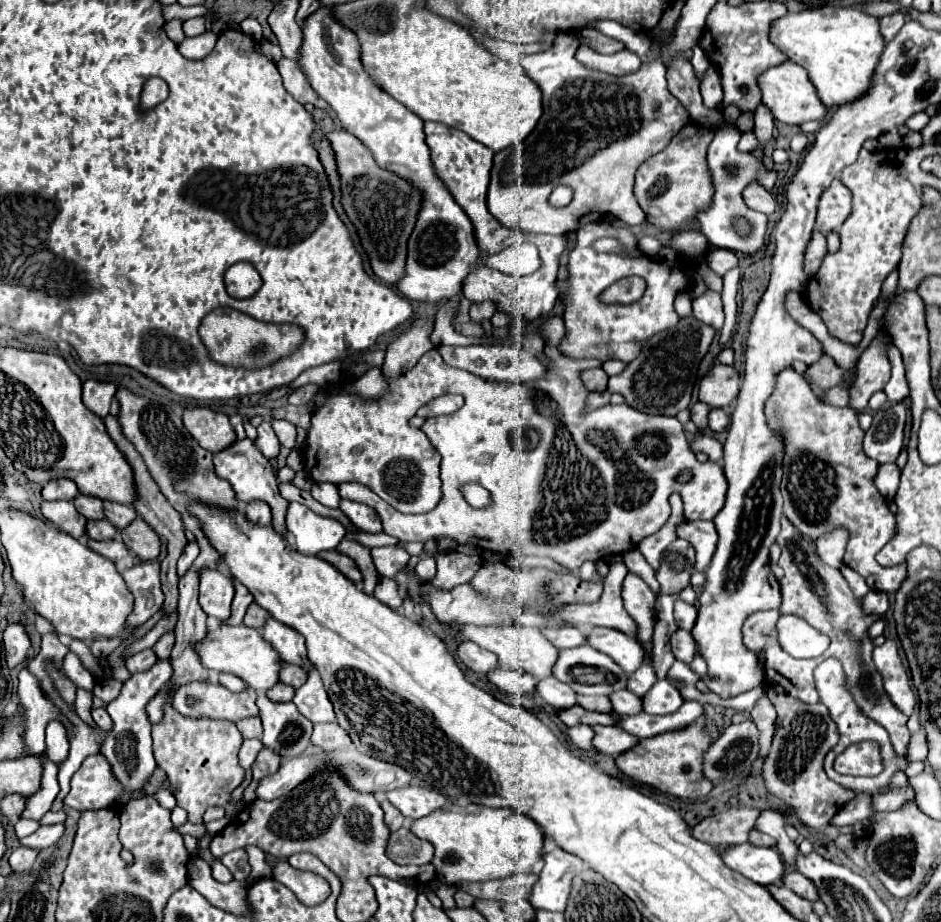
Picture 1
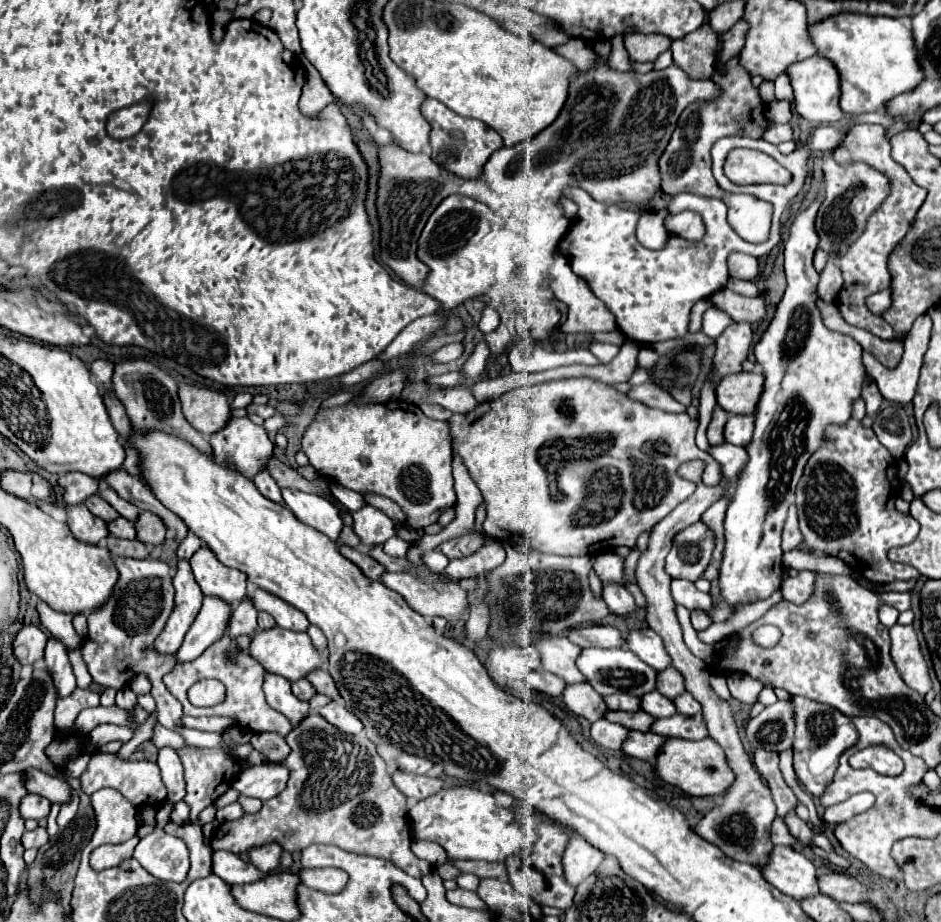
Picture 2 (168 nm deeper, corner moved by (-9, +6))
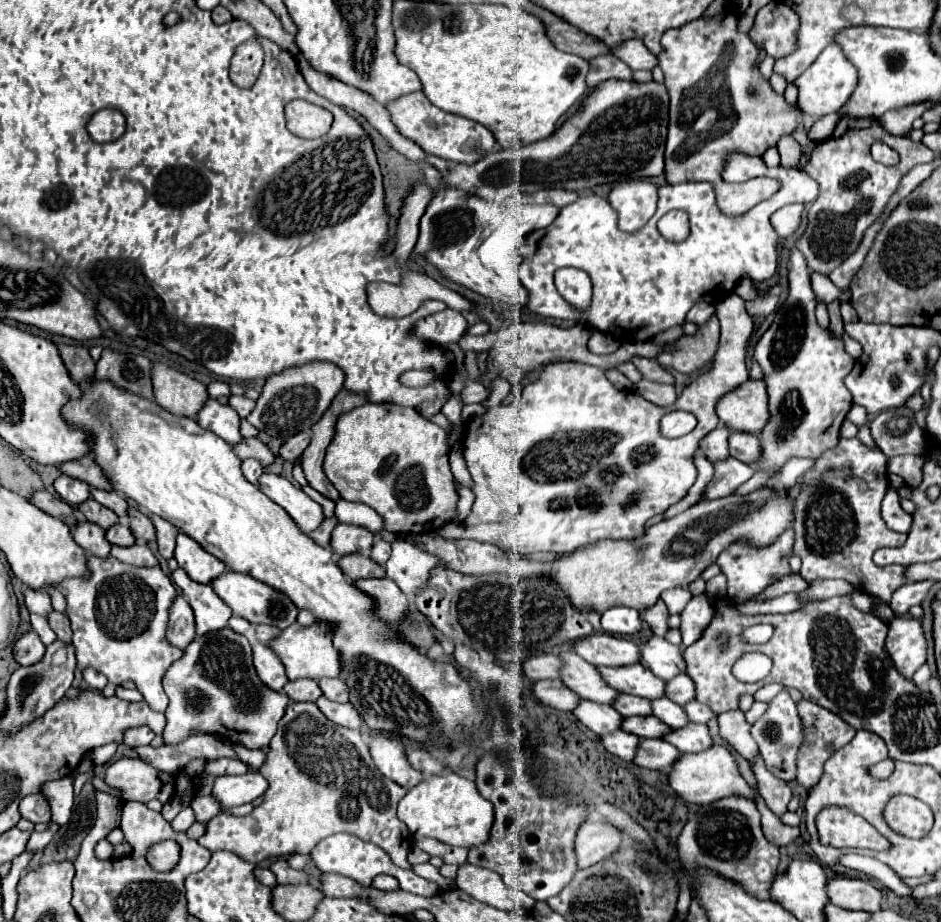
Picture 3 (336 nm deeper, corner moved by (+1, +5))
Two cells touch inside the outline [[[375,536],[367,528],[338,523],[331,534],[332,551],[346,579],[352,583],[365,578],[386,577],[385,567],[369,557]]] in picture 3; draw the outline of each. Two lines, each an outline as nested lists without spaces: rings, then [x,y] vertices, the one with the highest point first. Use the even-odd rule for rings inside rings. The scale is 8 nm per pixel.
[[[338,523],[331,534],[332,551],[337,557],[347,554],[369,556],[375,536],[367,528],[355,524]]]
[[[347,554],[336,558],[336,561],[346,579],[350,579],[352,583],[365,578],[386,577],[385,567],[373,562],[369,556],[363,556],[363,554]]]

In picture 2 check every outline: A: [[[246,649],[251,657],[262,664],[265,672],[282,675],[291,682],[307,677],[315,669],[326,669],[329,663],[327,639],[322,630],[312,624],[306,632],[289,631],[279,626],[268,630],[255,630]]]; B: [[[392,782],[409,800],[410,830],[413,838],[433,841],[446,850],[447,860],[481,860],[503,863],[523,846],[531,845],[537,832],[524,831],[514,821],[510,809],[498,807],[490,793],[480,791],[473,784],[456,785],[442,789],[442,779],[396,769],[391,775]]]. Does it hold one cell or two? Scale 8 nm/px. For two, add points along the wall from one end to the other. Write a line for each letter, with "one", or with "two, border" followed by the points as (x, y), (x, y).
A: two, border (304, 632), (319, 649), (326, 650)
B: two, border (441, 789), (424, 799), (410, 803)

